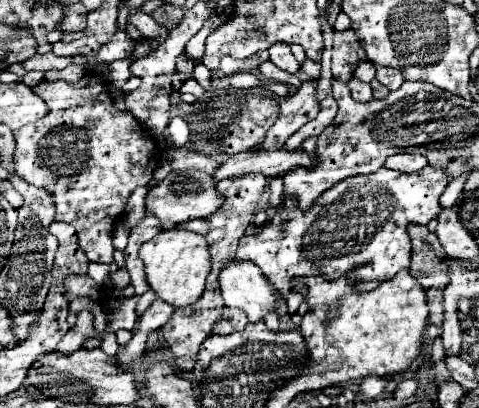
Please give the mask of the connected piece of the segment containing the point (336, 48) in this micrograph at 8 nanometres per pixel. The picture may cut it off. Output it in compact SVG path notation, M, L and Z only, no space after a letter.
M351 28L345 32L335 32L333 50L331 50L333 52L333 60L331 60L333 77L339 78L343 82L350 80L359 62L357 50L359 50L359 40Z

